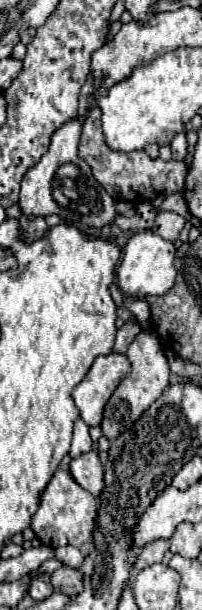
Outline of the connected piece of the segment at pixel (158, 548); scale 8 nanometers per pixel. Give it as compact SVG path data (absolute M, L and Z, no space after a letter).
M164 540L164 542L152 542L152 546L144 546L144 550L140 550L140 554L136 556L132 572L140 572L142 568L146 568L150 564L162 562L162 556L164 556L166 550L168 550L168 540Z

